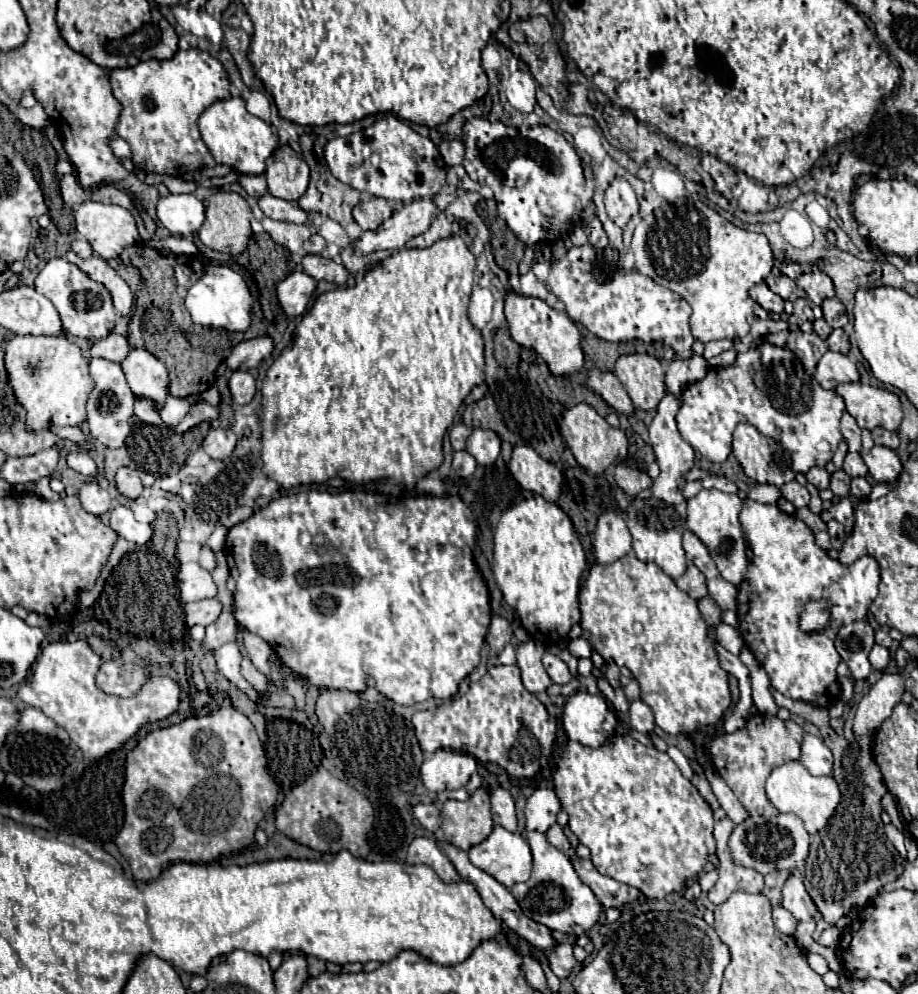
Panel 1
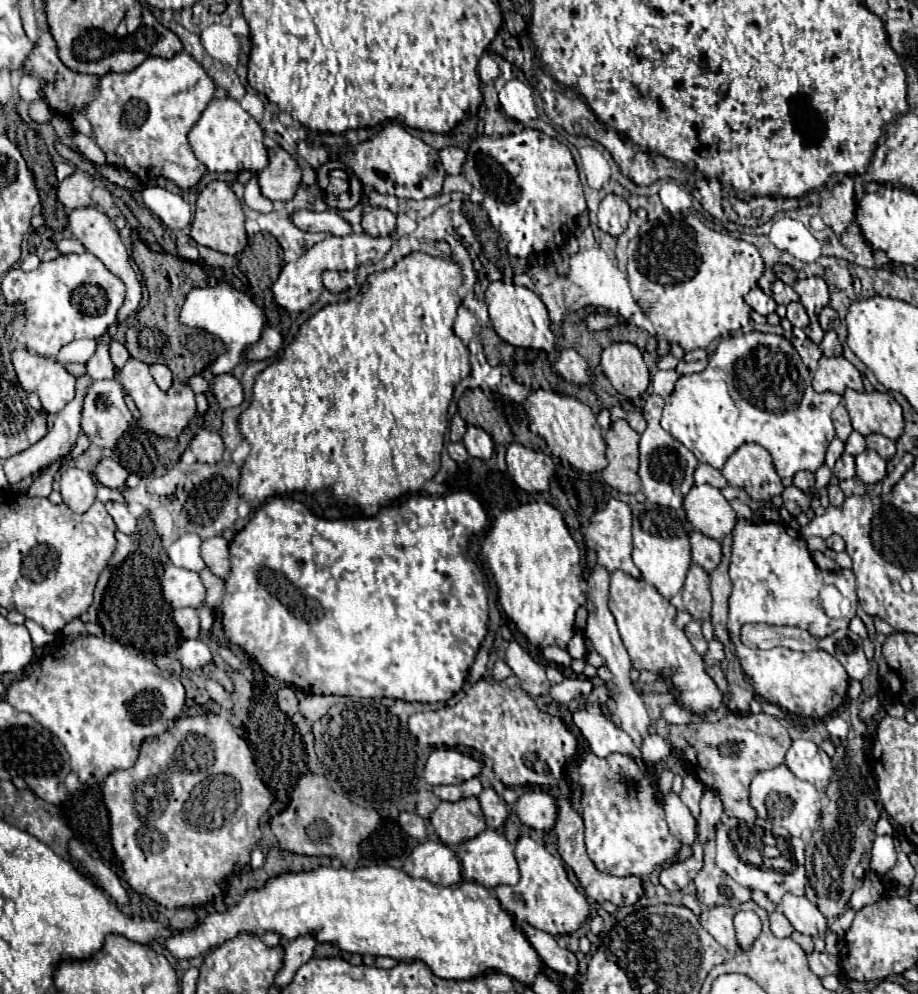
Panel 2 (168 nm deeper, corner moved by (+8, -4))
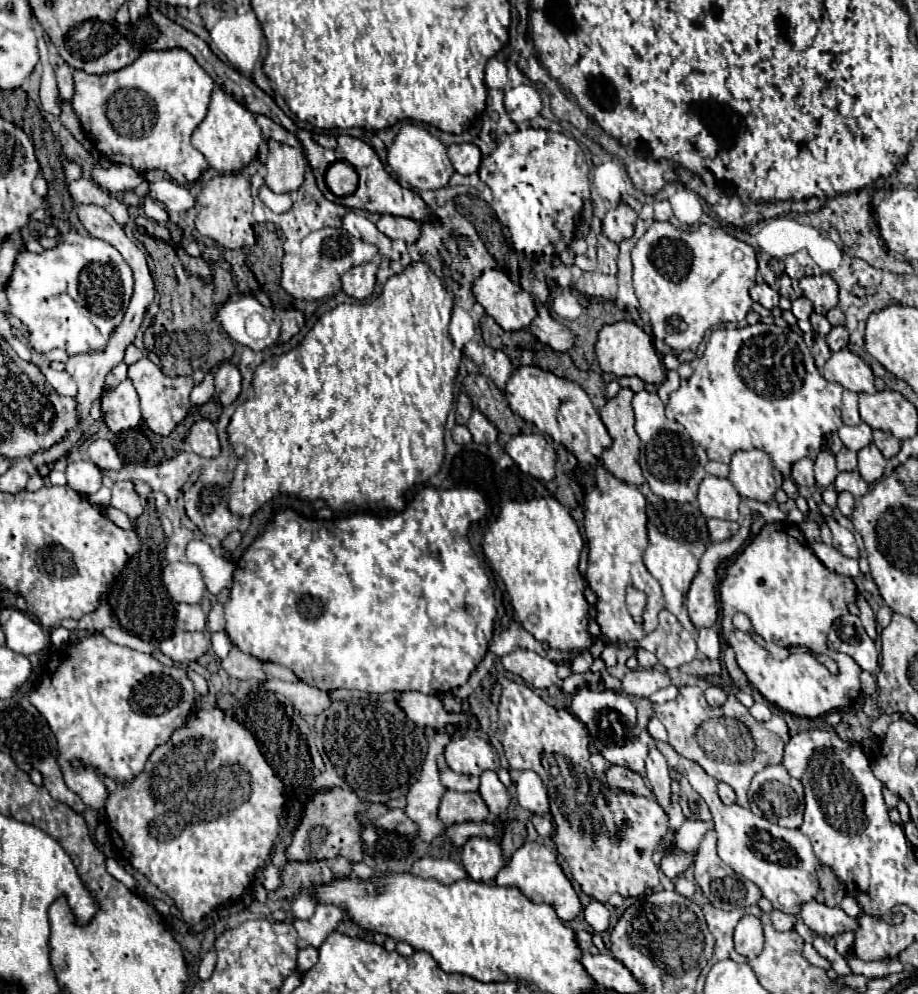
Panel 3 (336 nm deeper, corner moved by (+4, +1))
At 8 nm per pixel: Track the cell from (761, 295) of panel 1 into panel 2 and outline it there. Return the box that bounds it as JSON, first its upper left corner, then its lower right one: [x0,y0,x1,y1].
[745,287,777,315]

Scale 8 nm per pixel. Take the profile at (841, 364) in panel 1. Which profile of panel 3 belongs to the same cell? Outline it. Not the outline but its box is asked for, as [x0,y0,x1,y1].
[823,348,877,394]

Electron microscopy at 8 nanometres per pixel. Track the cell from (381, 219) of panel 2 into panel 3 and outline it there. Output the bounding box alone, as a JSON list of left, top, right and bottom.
[377,214,421,244]

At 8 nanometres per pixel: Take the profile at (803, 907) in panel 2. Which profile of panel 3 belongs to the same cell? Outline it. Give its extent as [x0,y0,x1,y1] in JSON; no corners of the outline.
[801,900,857,936]

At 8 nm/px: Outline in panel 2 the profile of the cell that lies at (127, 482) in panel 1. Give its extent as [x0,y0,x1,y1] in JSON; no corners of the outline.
[95,459,127,491]

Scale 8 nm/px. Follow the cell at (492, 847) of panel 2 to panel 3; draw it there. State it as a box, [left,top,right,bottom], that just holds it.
[461,838,505,882]

